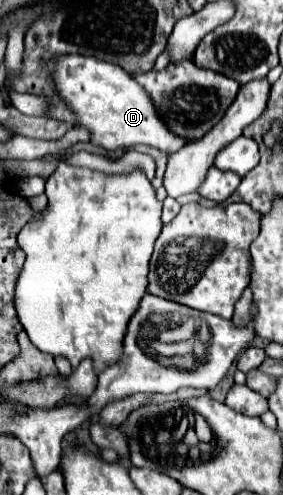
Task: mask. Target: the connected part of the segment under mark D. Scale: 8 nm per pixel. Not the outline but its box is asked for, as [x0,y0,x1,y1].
[54,55,184,153]

